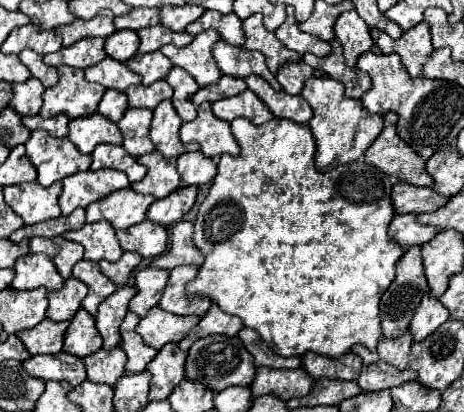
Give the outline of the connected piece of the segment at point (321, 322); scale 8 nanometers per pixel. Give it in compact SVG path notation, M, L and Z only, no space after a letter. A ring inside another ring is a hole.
M237 118L231 122L231 132L241 146L241 154L237 158L233 158L231 154L221 156L213 186L197 212L193 242L203 252L205 262L201 264L197 278L193 278L185 286L185 294L189 298L201 298L201 296L209 298L217 302L225 314L239 316L243 324L253 328L267 342L267 346L279 356L303 356L303 352L315 352L325 358L337 358L349 352L353 344L363 344L367 350L373 352L373 348L377 346L381 338L379 300L383 292L389 288L389 284L393 282L395 262L403 254L403 250L387 238L387 226L391 218L395 216L393 206L391 206L391 196L389 196L393 188L393 180L387 174L381 174L375 166L369 166L365 162L351 162L347 166L339 166L331 174L319 172L315 168L315 140L313 140L311 130L303 124L273 118L261 126L255 126L247 118Z

